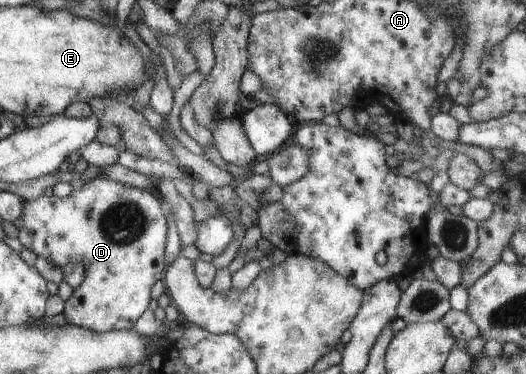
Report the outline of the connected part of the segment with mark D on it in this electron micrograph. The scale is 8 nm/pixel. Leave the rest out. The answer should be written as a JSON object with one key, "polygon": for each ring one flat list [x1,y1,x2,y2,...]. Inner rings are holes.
{"polygon":[[97,175,87,180,79,190,69,196,40,195,33,201,22,201,21,228,17,240,23,248,45,259,52,266,67,263,83,264,85,278,73,288,73,294,64,302,61,312,70,325,107,332,131,328,149,304,151,286,162,280,166,269,163,248,166,240,166,209,162,201,151,192]]}

